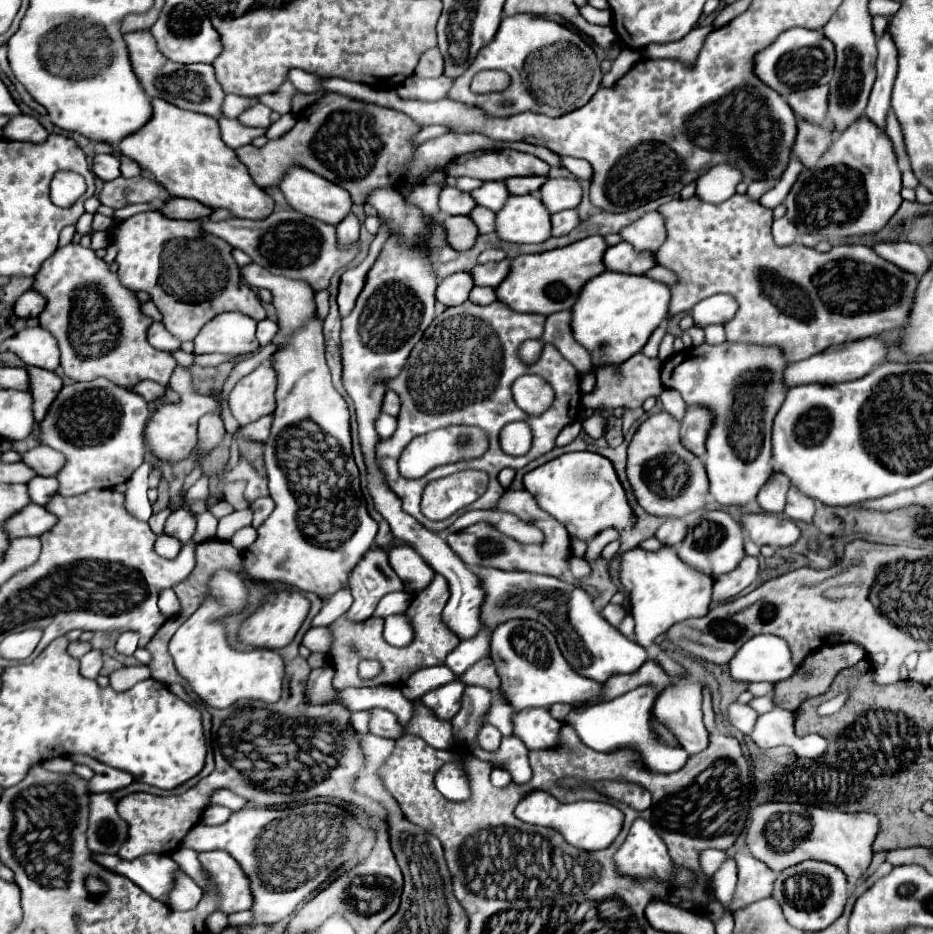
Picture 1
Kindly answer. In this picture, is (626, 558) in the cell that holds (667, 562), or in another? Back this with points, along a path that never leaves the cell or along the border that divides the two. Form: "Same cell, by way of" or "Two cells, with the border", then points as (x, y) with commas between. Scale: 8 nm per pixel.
Same cell, by way of (665, 564)

